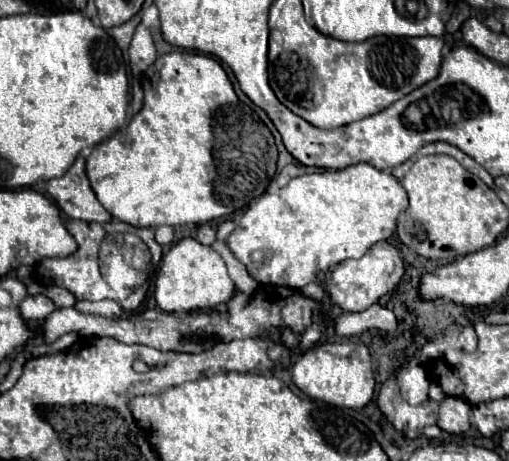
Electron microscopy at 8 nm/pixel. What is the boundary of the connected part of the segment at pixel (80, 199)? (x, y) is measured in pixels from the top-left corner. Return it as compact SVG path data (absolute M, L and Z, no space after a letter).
M85 161L83 169L71 167L63 177L49 179L45 189L71 219L81 219L87 223L107 223L111 219L111 215L99 205L95 193L89 187Z

